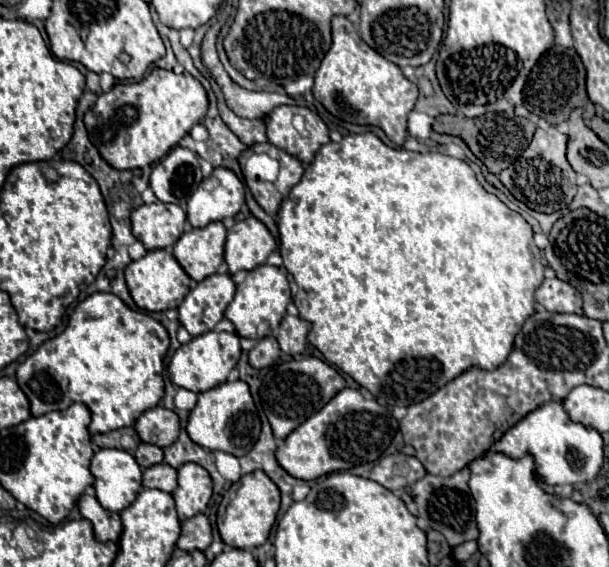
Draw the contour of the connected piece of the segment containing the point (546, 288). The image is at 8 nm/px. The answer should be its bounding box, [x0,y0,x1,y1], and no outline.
[536,278,582,314]

